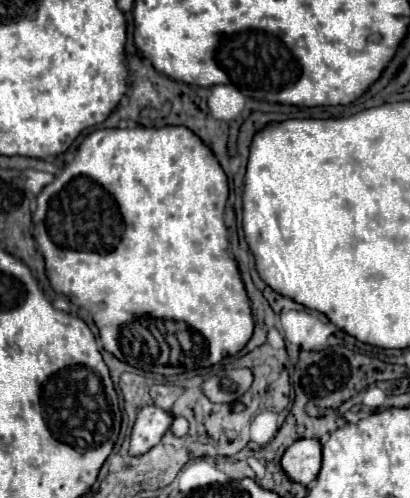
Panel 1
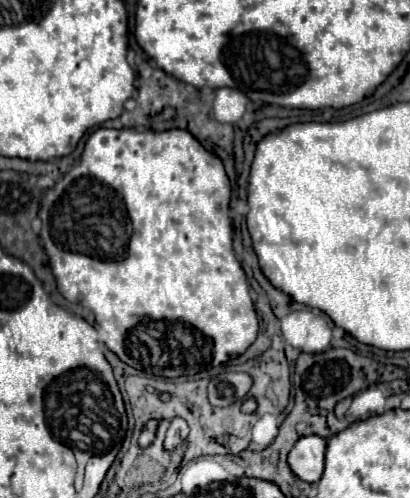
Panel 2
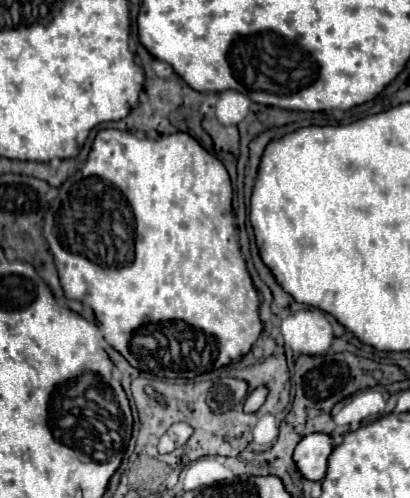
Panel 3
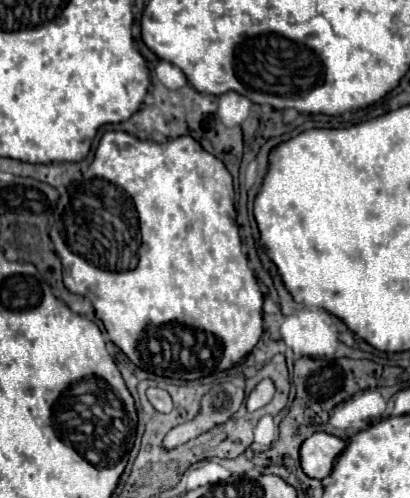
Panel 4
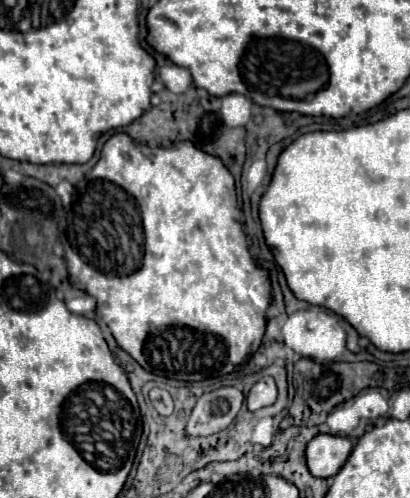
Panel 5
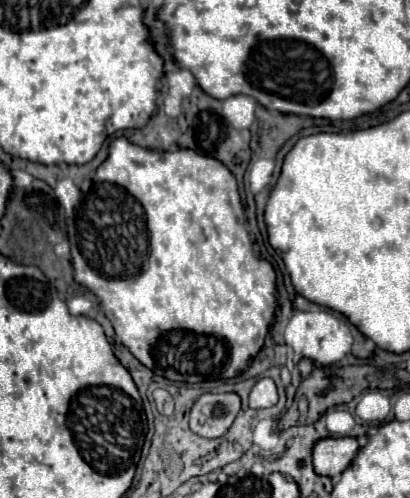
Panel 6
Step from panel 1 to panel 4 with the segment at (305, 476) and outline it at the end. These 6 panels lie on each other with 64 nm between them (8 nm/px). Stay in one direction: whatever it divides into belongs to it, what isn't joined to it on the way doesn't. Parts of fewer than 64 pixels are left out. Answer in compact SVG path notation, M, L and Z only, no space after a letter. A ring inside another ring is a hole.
M314 432L300 448L302 468L310 478L324 480L332 474L338 456L346 450L346 440L326 432Z

